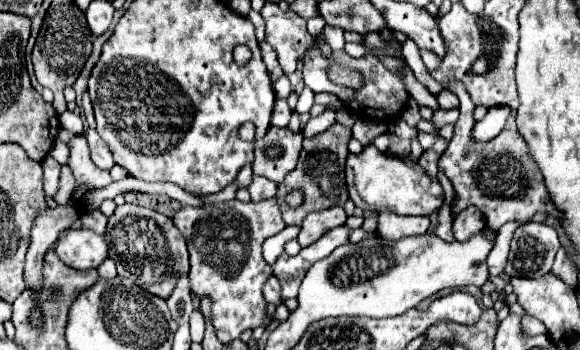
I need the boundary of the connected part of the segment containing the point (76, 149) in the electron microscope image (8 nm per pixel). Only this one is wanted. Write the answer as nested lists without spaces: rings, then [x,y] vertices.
[[[75,136],[69,142],[71,156],[69,156],[69,168],[73,170],[73,176],[77,180],[77,188],[81,184],[87,184],[89,188],[105,188],[113,182],[109,170],[101,170],[89,156],[89,144],[85,136]]]

